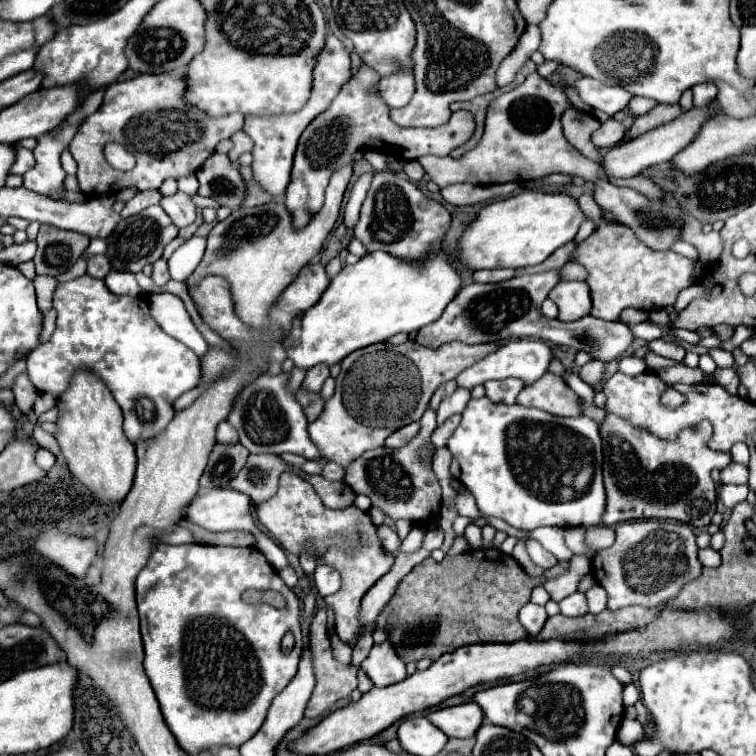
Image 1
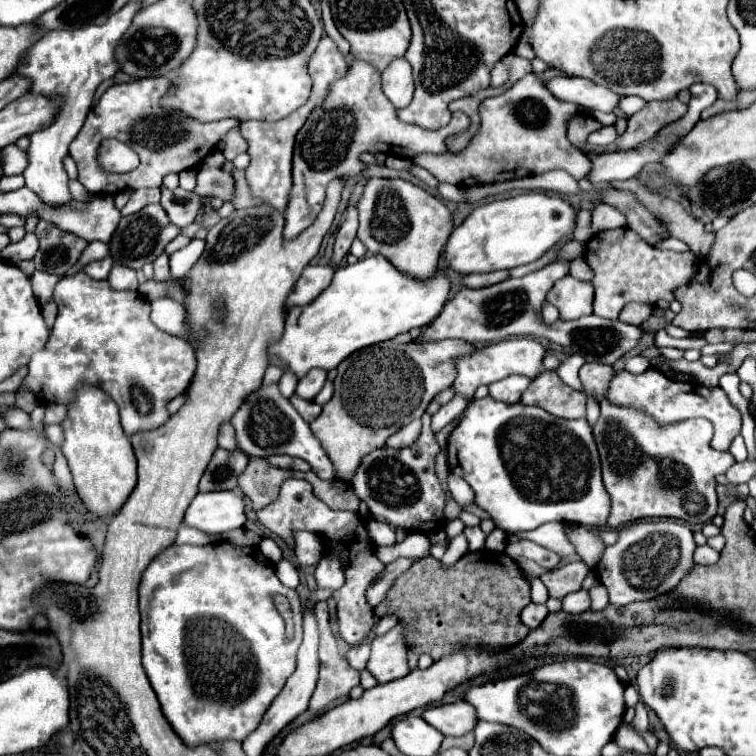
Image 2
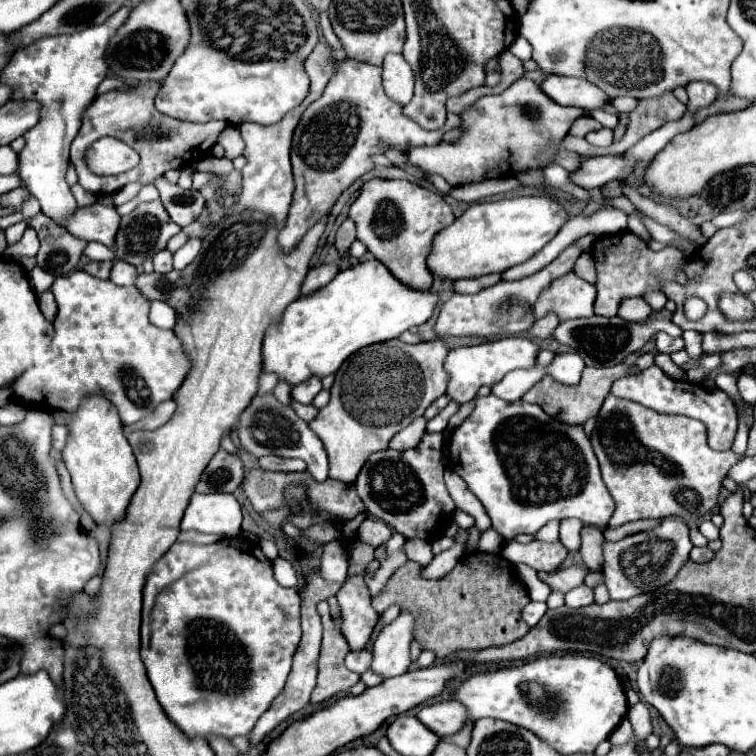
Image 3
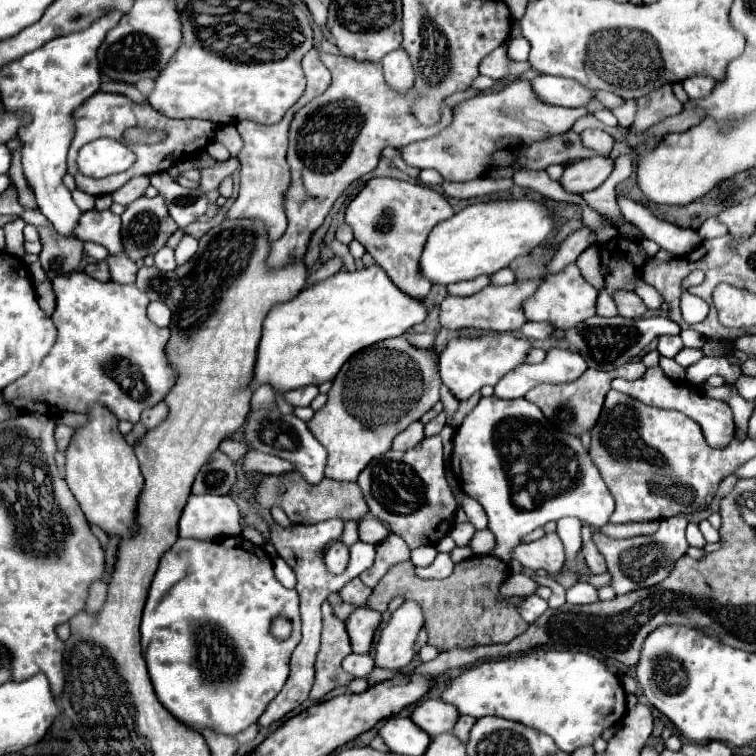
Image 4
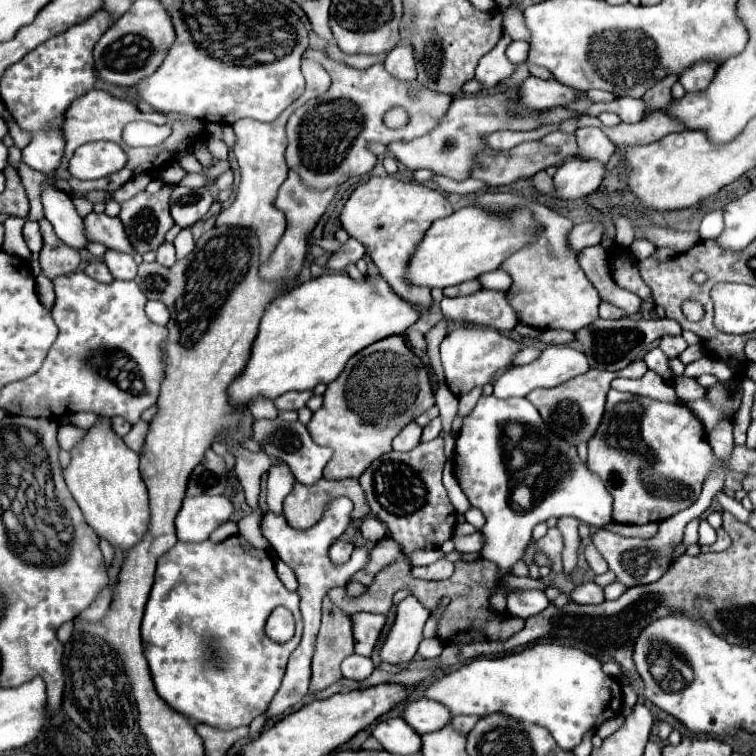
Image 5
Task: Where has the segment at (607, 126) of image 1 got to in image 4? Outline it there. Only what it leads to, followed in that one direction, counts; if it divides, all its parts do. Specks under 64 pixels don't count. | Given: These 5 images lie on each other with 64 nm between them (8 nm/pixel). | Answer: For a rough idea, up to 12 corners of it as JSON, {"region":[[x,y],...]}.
{"region":[[588,130],[580,136],[584,146],[604,156],[614,138],[604,130]]}

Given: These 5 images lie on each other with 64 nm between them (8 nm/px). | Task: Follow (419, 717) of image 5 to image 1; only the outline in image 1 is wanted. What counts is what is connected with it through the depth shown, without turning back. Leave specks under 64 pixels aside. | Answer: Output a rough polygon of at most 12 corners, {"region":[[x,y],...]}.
{"region":[[478,704],[428,714],[448,738],[472,738],[484,722]]}

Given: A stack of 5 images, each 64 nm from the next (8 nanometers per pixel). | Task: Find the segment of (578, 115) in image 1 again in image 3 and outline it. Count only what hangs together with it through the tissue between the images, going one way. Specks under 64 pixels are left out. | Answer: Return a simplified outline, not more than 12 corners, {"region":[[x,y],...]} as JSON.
{"region":[[580,116],[570,128],[570,136],[586,136],[600,124],[592,116]]}

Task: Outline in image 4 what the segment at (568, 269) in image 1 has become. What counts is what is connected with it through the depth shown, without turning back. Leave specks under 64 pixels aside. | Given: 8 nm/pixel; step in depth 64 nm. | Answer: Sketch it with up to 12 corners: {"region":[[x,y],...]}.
{"region":[[598,244],[586,248],[576,260],[584,280],[598,288],[600,276]]}

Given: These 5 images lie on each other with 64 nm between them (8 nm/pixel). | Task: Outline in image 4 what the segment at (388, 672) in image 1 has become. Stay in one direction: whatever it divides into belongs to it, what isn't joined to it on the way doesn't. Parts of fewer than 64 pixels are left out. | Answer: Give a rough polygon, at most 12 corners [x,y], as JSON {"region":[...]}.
{"region":[[404,602],[380,632],[374,664],[400,672],[414,658],[422,608]]}

